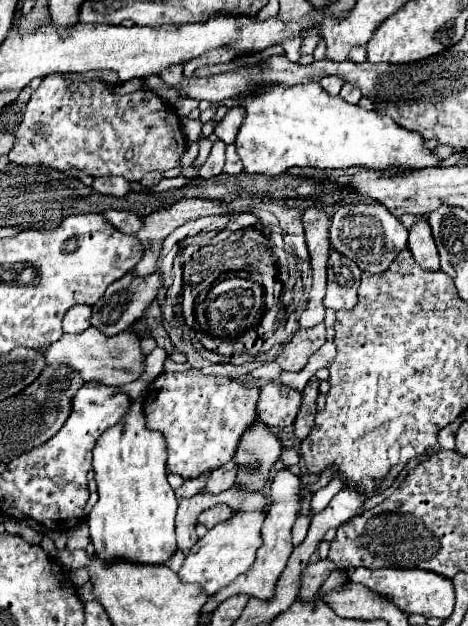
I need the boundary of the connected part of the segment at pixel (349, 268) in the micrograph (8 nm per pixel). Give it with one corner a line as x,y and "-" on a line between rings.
331,248
327,262
327,294
323,298
325,308
353,308
357,304
359,278
361,268
353,260
341,256
337,250

